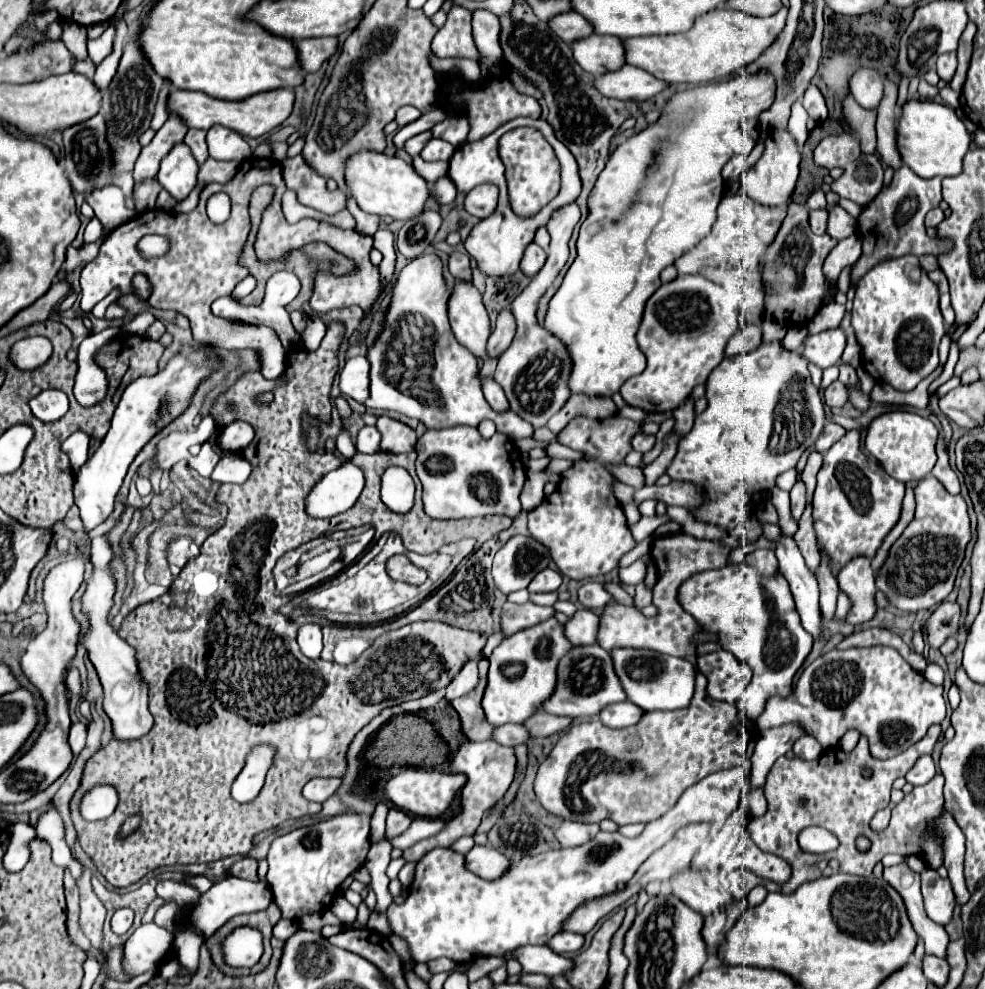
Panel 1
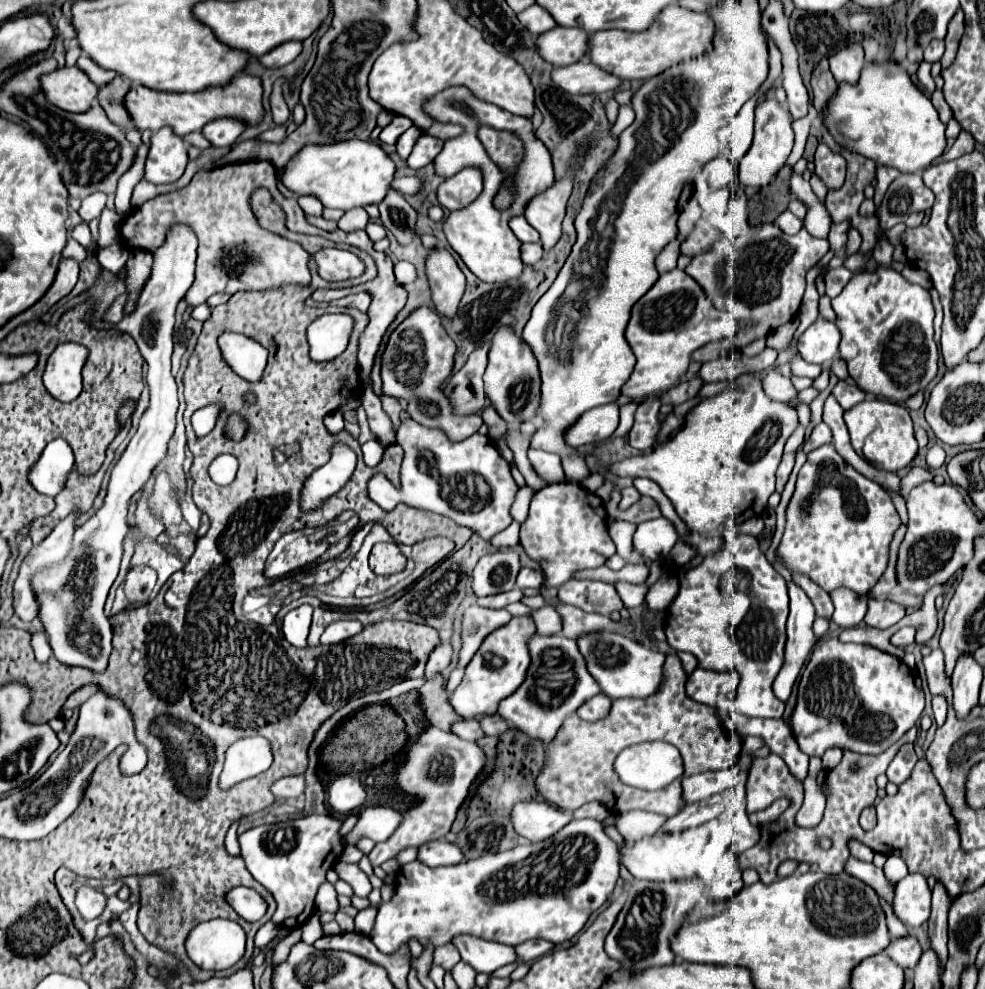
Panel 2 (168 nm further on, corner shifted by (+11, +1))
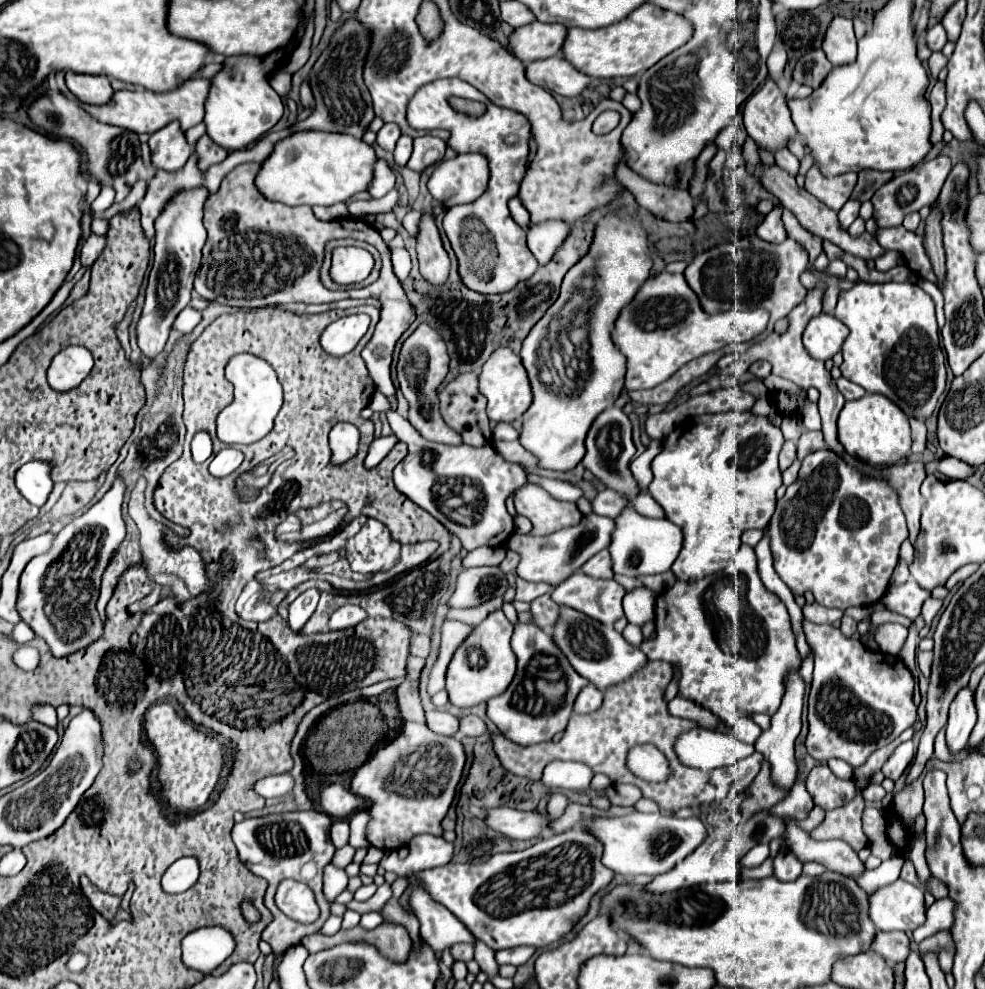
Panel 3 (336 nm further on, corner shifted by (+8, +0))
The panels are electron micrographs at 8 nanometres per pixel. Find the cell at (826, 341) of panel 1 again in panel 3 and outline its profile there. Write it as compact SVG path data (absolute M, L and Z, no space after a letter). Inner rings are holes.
M821 312L819 316L809 320L803 334L803 344L813 358L829 360L841 350L847 334L849 328L841 320L837 320L833 314Z

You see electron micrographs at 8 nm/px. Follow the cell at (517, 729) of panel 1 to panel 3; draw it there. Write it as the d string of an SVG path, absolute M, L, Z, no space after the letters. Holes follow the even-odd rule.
M433 710L433 712L427 712L425 714L425 720L427 720L427 726L437 732L437 734L445 734L445 736L453 736L459 728L459 718L449 714L449 712L443 712L443 710Z

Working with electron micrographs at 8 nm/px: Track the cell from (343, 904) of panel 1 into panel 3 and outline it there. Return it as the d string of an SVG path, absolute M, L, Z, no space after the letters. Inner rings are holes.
M331 862L325 866L323 894L327 896L327 900L333 902L337 898L337 894L341 894L347 888L347 882L349 882L349 876L347 876L347 872L343 868L337 868Z

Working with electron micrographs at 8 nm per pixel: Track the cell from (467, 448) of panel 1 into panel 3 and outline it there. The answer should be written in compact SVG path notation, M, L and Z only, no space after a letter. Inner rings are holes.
M376 390L372 396L368 407L374 412L382 412L383 410L387 414L391 428L393 428L393 434L409 446L407 456L393 470L393 480L395 480L397 490L401 490L409 500L413 500L417 506L421 506L423 510L435 516L443 526L447 526L449 532L465 544L463 548L467 552L473 550L473 548L479 548L479 546L493 546L495 542L497 542L497 546L503 546L507 542L507 538L511 536L511 532L515 530L513 518L507 514L505 502L513 494L513 490L517 490L519 486L523 486L527 482L525 470L521 466L513 464L513 462L507 462L499 452L495 452L493 446L489 446L489 448L467 448L467 444L447 446L447 444L429 442L409 424L409 420L401 418L395 410L391 410L387 403L387 397ZM439 478L470 478L475 480L477 484L481 484L483 494L485 494L485 510L481 514L481 520L475 526L469 526L469 528L459 526L459 524L451 522L440 511L433 496L431 496L431 488L433 488L435 482L439 482Z

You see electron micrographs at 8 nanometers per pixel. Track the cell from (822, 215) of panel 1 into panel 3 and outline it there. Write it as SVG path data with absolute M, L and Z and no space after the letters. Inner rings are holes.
M773 208L763 220L763 224L757 228L757 236L765 242L783 242L787 240L787 232L781 222L781 208Z

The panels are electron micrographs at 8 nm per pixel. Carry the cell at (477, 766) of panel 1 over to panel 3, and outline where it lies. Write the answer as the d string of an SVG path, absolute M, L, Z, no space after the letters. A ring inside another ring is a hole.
M405 722L401 732L387 744L381 744L375 754L355 770L349 790L355 796L367 798L371 806L367 840L381 850L397 850L415 834L441 836L441 820L445 818L465 766L465 752L453 736L431 732L425 724Z

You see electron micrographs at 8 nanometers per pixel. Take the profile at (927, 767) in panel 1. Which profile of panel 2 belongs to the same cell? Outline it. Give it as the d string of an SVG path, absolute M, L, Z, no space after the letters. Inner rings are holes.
M912 743L902 745L898 755L892 759L892 763L890 763L888 771L886 771L888 779L892 783L896 783L896 785L902 785L912 775L912 769L914 769L916 761L918 761L918 757L914 753L914 745Z

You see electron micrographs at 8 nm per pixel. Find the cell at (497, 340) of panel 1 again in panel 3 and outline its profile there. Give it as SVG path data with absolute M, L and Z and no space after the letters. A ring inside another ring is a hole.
M477 372L467 374L467 376L457 376L453 382L449 382L441 392L439 392L439 412L441 418L445 420L445 424L455 430L457 434L461 434L463 444L467 446L487 446L491 444L491 426L487 420L487 412L485 412L485 400L483 394L477 392Z

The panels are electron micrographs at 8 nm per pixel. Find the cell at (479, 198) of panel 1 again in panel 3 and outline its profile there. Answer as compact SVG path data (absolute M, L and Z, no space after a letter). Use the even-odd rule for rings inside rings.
M477 152L457 154L443 160L431 174L427 188L447 208L473 202L487 188L489 166L487 158Z

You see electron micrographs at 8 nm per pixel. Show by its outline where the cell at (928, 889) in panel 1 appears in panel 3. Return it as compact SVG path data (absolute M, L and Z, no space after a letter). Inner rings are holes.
M901 878L879 888L879 890L875 890L875 892L871 892L867 898L869 898L869 918L877 930L885 930L885 932L901 930L901 932L911 934L915 928L919 928L925 922L923 890L917 888L915 884L901 880Z

